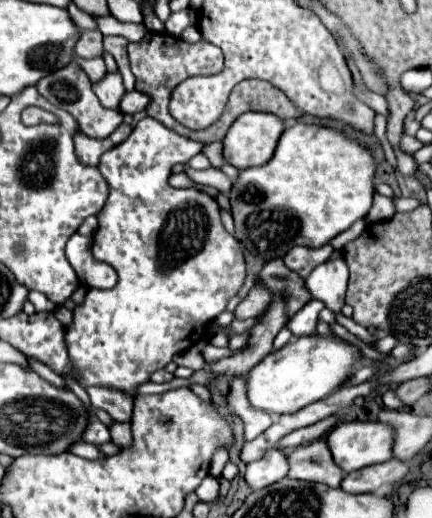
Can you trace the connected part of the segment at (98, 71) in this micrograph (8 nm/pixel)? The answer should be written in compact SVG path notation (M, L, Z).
M77 58L77 62L79 62L79 66L87 72L89 80L91 80L93 84L101 82L101 80L105 78L105 74L107 74L107 70L105 70L105 62L103 62L101 58L93 58L93 60L83 60L83 58Z

